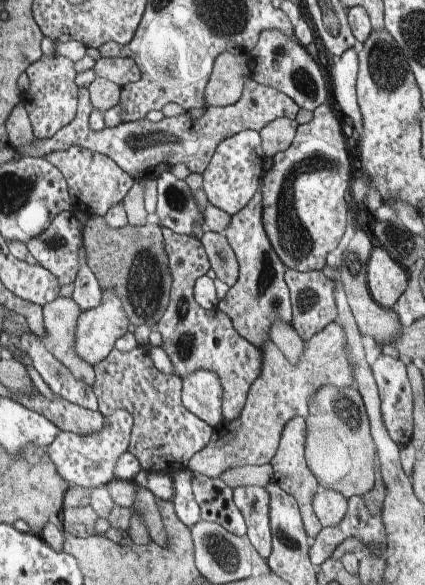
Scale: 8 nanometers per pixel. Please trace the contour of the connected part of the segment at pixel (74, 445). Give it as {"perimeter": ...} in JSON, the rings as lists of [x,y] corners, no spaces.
{"perimeter":[[[114,407],[104,408],[105,425],[101,431],[91,435],[78,435],[60,430],[51,445],[47,445],[49,457],[56,465],[57,472],[68,481],[69,486],[81,488],[106,487],[118,479],[115,465],[123,453],[131,446],[132,427],[135,425],[133,415],[125,409]]]}

